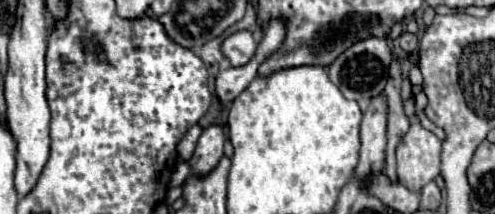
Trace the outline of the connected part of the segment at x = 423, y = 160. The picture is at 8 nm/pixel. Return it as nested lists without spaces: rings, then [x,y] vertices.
[[[413,122],[397,146],[397,176],[409,190],[421,190],[439,176],[441,140]]]

